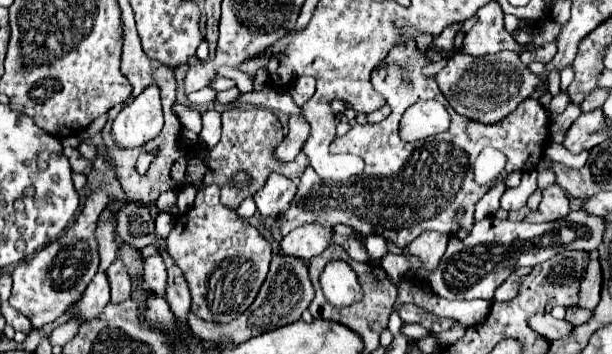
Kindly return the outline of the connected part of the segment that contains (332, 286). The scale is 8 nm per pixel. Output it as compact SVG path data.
M330 261L320 273L322 293L334 307L348 307L362 299L362 285L346 261Z

